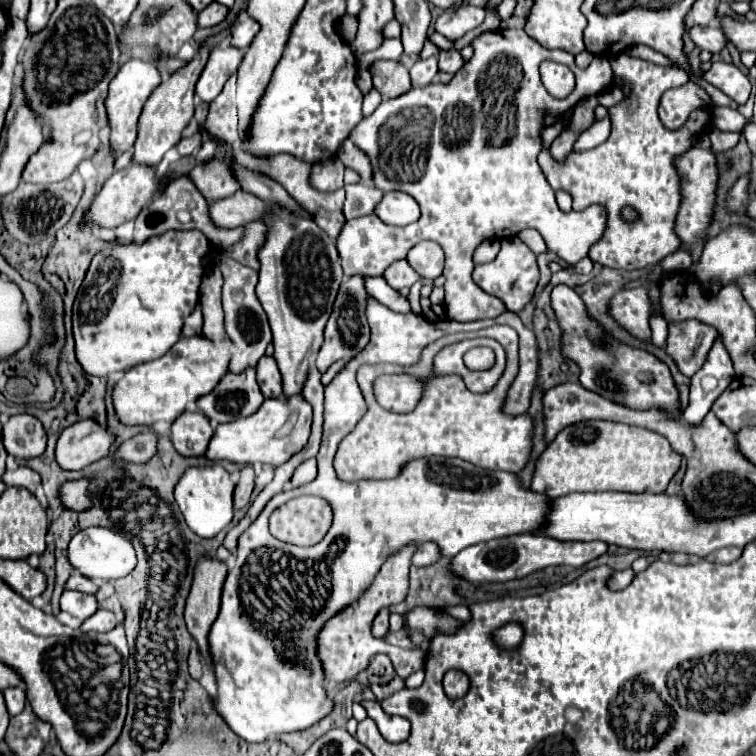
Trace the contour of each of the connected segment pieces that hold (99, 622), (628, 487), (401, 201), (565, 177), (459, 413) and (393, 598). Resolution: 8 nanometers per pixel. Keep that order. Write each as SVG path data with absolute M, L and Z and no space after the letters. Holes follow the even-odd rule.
M97 610L93 616L89 616L81 624L81 632L111 632L111 628L115 628L115 624L119 624L119 620L113 612Z
M579 422L567 426L543 450L535 464L531 490L549 498L571 492L663 492L677 472L681 456L669 446L669 440L653 430L619 422Z
M387 192L379 206L375 208L375 214L391 226L407 226L419 218L419 204L413 196L405 192Z
M627 54L615 56L609 62L611 62L615 78L621 78L625 82L625 88L623 88L625 100L611 108L611 136L603 144L599 144L599 146L591 148L591 150L583 150L583 152L571 150L563 162L557 162L549 154L549 150L541 150L537 161L541 170L543 170L543 174L545 174L545 178L547 178L547 182L551 184L551 188L555 192L565 190L565 192L571 194L573 210L581 212L591 204L599 204L599 206L605 208L607 226L605 226L603 236L597 240L597 244L591 246L589 258L593 262L599 262L599 264L609 266L609 268L639 270L643 266L657 264L665 256L673 254L681 244L681 240L673 232L673 224L675 224L675 216L677 216L677 208L679 208L679 200L681 200L679 176L677 176L677 172L673 168L673 158L691 148L691 138L693 136L699 136L701 132L707 130L707 126L711 124L711 112L709 110L695 110L681 128L667 130L661 124L659 116L657 116L661 94L665 90L669 90L669 88L683 86L685 82L689 82L689 74L683 68L657 66L657 64L651 64L647 60L627 56ZM623 206L633 206L639 212L639 220L631 222L631 224L623 222L621 216L619 216L619 210Z
M491 326L479 332L457 332L439 338L423 350L423 360L415 366L403 368L395 364L375 364L361 366L357 372L357 382L363 390L365 402L369 406L367 414L359 420L355 430L339 444L335 456L335 470L341 480L361 480L361 478L393 478L399 474L401 466L419 456L455 456L487 470L507 470L519 472L531 450L531 418L527 414L507 416L501 412L501 404L509 384L517 374L517 332L511 326ZM453 336L489 336L505 346L507 366L503 376L497 380L497 386L489 392L469 392L461 376L435 376L433 358L439 352L439 346L451 344ZM383 374L407 374L419 376L427 386L417 404L409 414L395 414L381 408L375 400L373 384Z
M407 544L407 548L399 548L399 552L391 554L379 574L375 576L373 584L355 600L355 604L343 608L343 612L337 612L333 618L327 620L327 624L319 630L317 634L317 658L321 660L323 672L325 672L325 682L343 682L351 680L357 676L361 670L367 668L371 658L379 652L389 656L398 676L406 679L413 672L422 669L425 663L425 654L420 649L401 649L389 646L385 640L377 640L371 636L371 622L375 614L389 606L397 604L407 596L409 588L409 566L411 566L411 556L415 554L417 544Z

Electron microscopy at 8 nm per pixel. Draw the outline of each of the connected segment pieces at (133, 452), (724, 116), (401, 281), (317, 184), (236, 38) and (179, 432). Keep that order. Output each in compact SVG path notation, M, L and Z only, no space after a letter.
M145 432L123 442L115 456L129 462L147 462L155 454L155 450L157 450L157 436L153 432Z
M717 107L713 112L713 122L720 130L740 132L747 120L737 110L729 107Z
M403 258L403 260L395 260L395 264L391 264L391 268L387 268L383 278L387 280L387 284L391 288L399 290L399 288L411 288L419 280L419 274Z
M331 158L319 164L313 164L309 182L319 192L335 192L343 188L343 162L339 158Z
M243 14L239 18L239 22L237 22L237 26L235 26L235 32L233 32L233 38L231 38L231 46L245 50L253 42L257 32L259 32L259 24L251 16Z
M183 412L171 424L171 442L183 456L201 456L213 436L209 420L201 412Z

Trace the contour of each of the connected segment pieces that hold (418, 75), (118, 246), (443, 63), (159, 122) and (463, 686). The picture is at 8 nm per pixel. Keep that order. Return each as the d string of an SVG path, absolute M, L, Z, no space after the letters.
M431 56L427 60L417 60L409 68L409 74L411 74L413 86L427 86L429 82L433 82L437 74L437 56Z
M171 230L163 236L147 238L143 244L109 242L97 252L73 304L75 352L83 370L93 376L109 376L127 366L163 356L181 338L187 316L197 308L199 286L207 266L203 260L211 252L221 252L221 248L215 248L199 230Z
M447 50L447 52L439 54L439 70L441 72L455 74L461 66L463 66L463 58L461 58L461 54L457 50Z
M221 30L219 34L215 36L209 36L201 42L199 50L195 52L195 56L183 66L179 68L179 72L173 72L165 82L161 82L153 94L149 96L149 100L145 102L143 106L143 112L139 116L139 132L137 132L137 142L134 144L134 161L139 164L145 164L149 166L157 166L163 158L163 154L173 148L179 138L181 138L181 132L183 128L189 124L189 120L193 118L193 90L195 90L195 84L207 64L207 58L209 58L209 52L219 46L219 44L225 44L229 40L229 34L231 30Z
M449 670L443 678L443 688L449 698L463 698L469 690L469 678L459 670Z

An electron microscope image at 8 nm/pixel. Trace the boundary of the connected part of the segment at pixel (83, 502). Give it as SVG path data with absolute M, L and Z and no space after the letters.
M77 480L77 482L63 484L61 486L61 500L71 510L85 510L85 508L89 508L87 480Z

